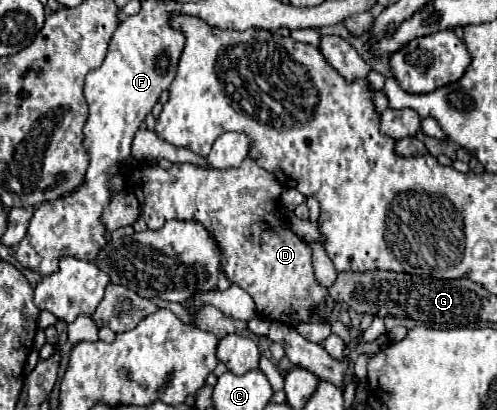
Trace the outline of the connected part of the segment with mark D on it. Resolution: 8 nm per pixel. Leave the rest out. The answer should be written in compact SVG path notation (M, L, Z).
M247 157L239 167L235 169L213 169L213 167L197 167L193 163L173 163L171 169L161 169L157 165L145 165L133 171L127 179L127 189L139 199L143 217L147 221L149 229L161 229L165 221L179 219L179 221L201 221L209 223L209 233L215 239L219 247L221 267L227 275L227 279L241 289L245 289L255 305L257 313L269 321L281 321L285 325L295 327L301 321L319 321L317 315L313 315L313 309L325 301L327 311L331 313L335 301L329 297L327 289L321 287L313 275L313 263L311 263L311 249L303 239L299 239L285 223L285 217L281 213L281 183L259 167L251 157Z

